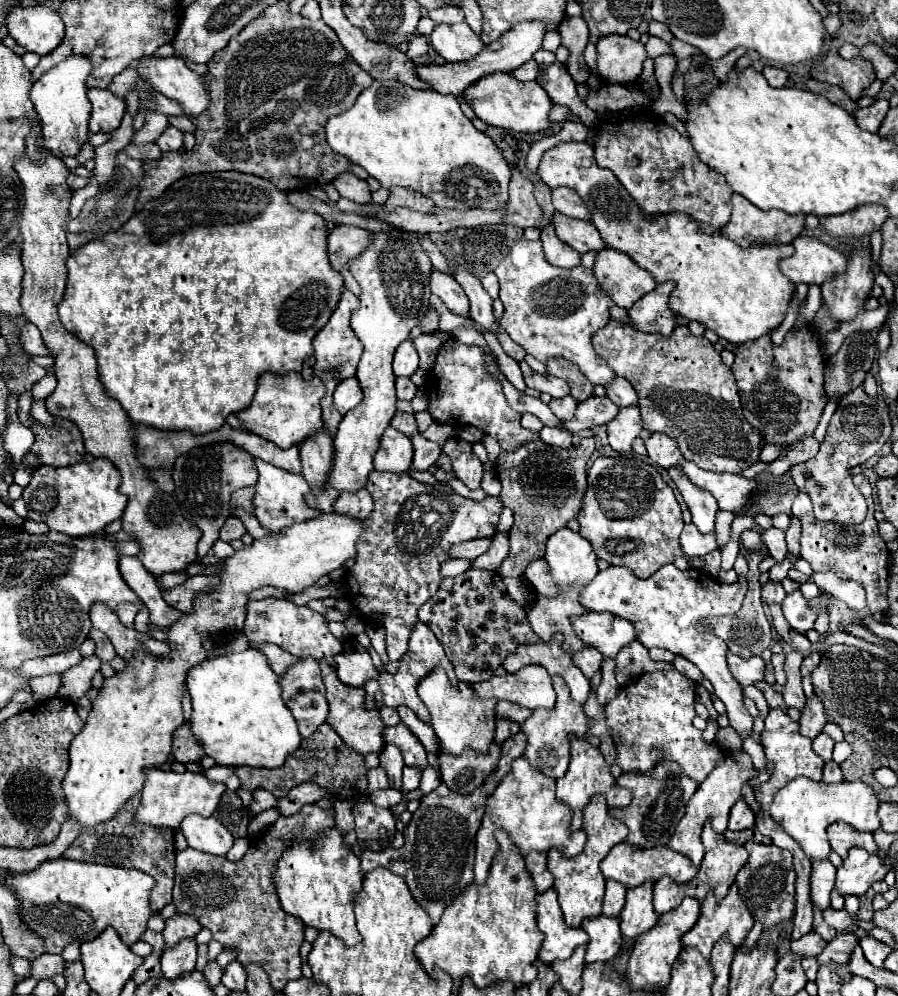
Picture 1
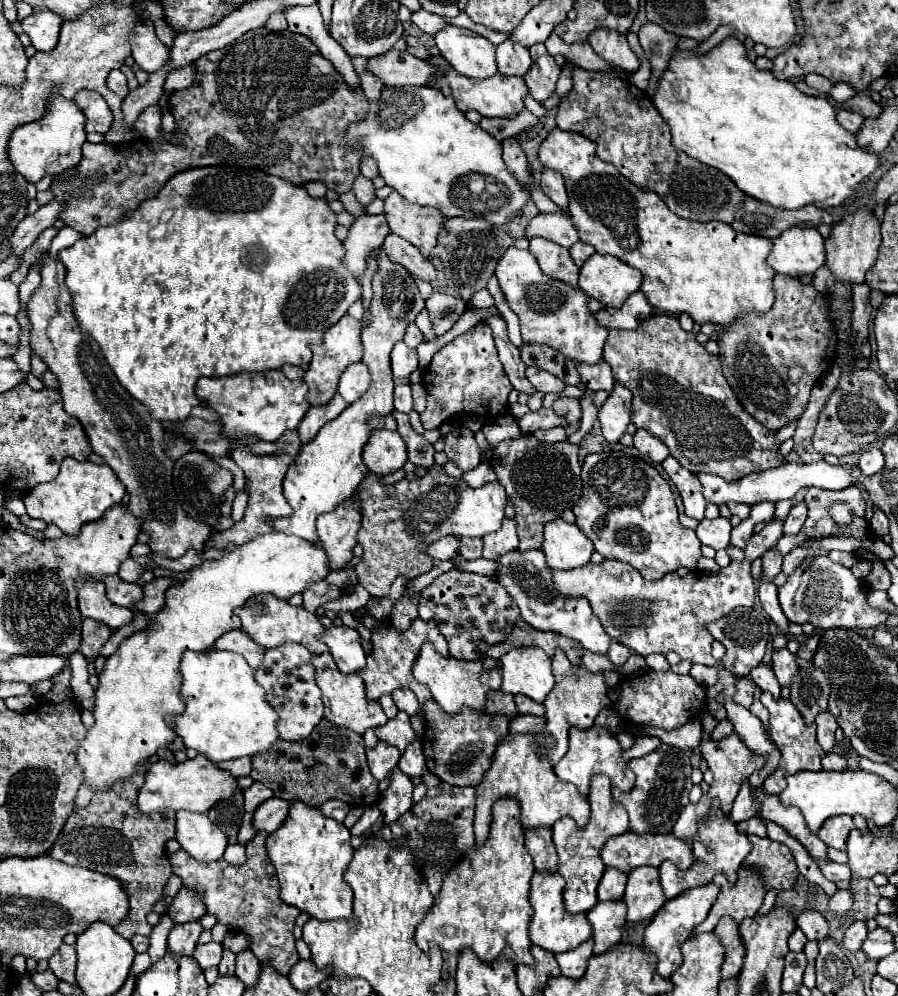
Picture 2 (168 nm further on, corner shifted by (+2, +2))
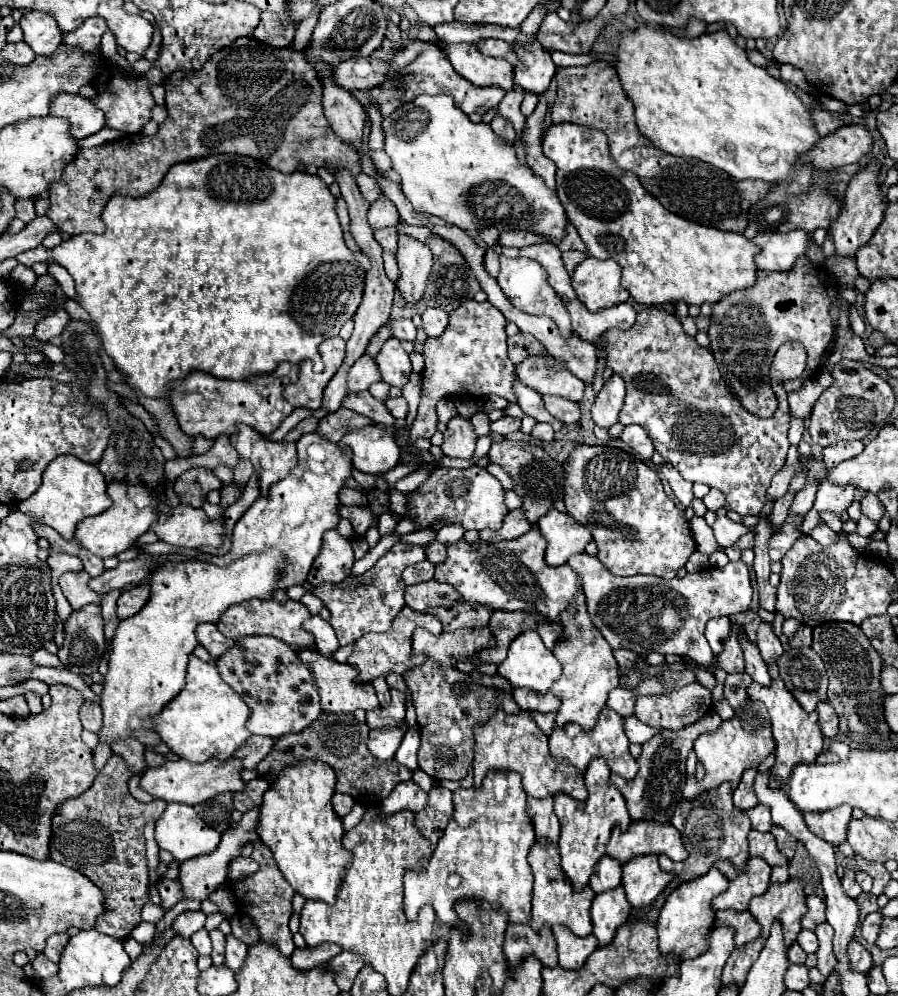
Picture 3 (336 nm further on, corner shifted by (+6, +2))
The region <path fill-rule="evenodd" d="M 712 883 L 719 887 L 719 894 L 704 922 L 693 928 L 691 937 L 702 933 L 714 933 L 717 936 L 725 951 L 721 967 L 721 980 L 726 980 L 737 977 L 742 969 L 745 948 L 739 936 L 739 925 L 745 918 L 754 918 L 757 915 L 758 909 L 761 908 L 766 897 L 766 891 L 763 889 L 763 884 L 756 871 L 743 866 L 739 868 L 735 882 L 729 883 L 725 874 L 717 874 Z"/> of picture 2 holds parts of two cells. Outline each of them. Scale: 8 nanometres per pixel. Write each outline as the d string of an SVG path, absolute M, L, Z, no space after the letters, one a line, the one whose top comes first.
M739 868L733 883L729 883L725 874L714 876L712 883L719 887L719 894L704 922L693 928L691 937L713 933L718 921L725 916L732 918L738 925L745 918L754 918L766 897L763 884L752 868Z
M728 916L718 921L713 933L724 947L721 980L737 977L742 969L745 948L739 936L739 925Z

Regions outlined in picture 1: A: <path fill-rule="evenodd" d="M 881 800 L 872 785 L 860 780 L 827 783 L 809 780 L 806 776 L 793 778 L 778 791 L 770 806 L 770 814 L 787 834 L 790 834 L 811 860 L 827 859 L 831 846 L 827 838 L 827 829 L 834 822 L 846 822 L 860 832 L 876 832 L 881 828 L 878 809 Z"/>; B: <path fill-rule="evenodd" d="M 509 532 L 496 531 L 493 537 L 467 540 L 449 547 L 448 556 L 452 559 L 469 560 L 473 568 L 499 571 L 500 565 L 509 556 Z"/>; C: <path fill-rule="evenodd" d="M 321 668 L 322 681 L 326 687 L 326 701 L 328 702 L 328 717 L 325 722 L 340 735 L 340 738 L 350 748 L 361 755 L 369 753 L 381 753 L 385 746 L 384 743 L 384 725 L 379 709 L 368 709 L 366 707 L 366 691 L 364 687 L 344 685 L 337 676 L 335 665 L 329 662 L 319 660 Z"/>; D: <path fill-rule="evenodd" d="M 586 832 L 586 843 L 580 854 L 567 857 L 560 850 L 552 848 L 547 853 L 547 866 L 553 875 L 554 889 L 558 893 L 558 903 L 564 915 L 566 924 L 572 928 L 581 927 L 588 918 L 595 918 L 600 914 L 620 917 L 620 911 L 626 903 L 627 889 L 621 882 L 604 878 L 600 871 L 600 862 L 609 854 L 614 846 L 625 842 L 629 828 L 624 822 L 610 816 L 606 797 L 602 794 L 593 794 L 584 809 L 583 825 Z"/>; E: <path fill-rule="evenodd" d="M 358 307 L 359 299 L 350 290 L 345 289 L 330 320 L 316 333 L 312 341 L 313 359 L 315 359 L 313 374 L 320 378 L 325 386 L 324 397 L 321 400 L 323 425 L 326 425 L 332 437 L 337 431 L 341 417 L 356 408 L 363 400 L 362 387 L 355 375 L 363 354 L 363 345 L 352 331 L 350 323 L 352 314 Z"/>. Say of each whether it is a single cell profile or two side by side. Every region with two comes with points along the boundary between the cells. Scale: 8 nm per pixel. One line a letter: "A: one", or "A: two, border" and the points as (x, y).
A: one
B: two, border (492, 537), (487, 549), (471, 562)
C: one
D: two, border (607, 879), (602, 898), (602, 913)
E: two, border (354, 375), (346, 377), (333, 389), (332, 401), (334, 407), (342, 415)

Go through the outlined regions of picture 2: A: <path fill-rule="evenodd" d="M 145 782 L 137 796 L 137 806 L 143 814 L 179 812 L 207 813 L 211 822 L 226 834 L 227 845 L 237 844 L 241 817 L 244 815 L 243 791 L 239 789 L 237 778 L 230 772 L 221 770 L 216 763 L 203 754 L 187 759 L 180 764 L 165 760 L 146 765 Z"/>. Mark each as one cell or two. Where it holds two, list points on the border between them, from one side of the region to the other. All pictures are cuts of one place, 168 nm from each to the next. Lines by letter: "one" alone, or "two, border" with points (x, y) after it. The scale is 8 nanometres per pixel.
A: two, border (238, 789), (229, 798), (219, 800), (206, 812)

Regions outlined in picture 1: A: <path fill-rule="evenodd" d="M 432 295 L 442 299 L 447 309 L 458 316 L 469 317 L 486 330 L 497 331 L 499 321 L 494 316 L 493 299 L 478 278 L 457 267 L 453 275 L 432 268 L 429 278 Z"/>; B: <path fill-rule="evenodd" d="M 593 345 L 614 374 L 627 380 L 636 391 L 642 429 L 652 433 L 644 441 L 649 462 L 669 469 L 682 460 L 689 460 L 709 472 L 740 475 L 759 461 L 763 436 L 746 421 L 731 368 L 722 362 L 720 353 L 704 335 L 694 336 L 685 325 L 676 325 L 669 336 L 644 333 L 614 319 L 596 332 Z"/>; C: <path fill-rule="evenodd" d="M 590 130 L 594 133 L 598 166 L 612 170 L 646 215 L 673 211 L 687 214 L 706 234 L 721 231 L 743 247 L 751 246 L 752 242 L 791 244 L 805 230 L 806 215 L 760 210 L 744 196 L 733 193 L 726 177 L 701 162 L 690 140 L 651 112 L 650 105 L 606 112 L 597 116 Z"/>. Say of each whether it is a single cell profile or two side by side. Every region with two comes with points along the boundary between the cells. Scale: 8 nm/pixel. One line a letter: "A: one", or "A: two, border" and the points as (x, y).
A: two, border (453, 275), (452, 277), (463, 289), (467, 298), (469, 316)
B: two, border (652, 433), (662, 432), (668, 435), (675, 442), (683, 459)
C: two, border (733, 193), (730, 199), (730, 217), (721, 227), (721, 230)

